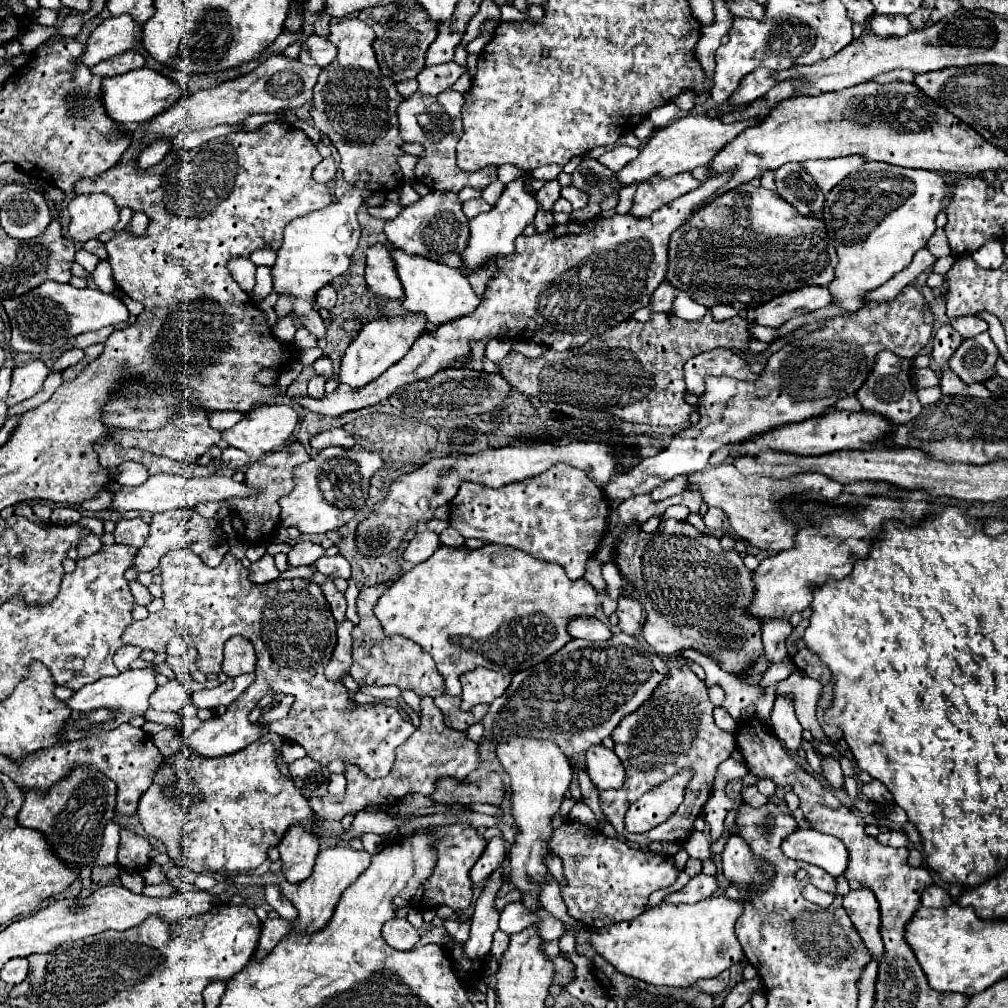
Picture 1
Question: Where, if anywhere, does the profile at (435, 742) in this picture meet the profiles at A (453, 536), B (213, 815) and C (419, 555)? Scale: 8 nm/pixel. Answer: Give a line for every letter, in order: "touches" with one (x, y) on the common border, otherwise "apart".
A: apart
B: touches (312, 809)
C: apart

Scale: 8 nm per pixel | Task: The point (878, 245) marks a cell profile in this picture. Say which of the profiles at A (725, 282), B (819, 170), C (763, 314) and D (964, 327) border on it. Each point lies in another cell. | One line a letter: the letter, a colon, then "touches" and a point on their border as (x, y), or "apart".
A: touches (833, 246)
B: touches (837, 183)
C: touches (830, 294)
D: apart

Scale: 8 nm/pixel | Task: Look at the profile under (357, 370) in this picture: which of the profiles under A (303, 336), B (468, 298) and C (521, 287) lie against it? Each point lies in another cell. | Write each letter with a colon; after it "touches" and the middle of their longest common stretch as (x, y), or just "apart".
A: apart
B: touches (419, 314)
C: touches (385, 371)

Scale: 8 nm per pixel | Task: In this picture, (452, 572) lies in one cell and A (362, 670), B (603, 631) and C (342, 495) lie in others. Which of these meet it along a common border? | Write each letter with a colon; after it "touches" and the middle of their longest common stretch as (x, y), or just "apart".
A: touches (407, 638)
B: touches (572, 618)
C: apart

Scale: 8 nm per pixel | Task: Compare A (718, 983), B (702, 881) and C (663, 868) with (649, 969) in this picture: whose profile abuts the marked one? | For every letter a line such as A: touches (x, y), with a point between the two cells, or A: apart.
A: touches (711, 977)
B: touches (687, 903)
C: touches (619, 922)

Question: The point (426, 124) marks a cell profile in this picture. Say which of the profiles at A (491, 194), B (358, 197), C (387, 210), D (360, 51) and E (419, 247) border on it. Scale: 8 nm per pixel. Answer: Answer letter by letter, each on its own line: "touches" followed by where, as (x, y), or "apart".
A: touches (489, 185)
B: apart
C: apart
D: touches (397, 120)
E: touches (445, 190)

